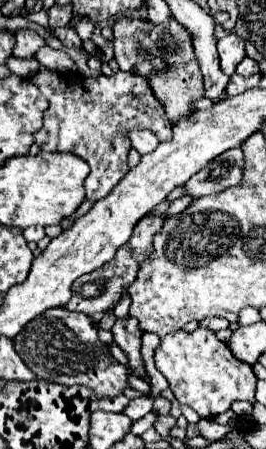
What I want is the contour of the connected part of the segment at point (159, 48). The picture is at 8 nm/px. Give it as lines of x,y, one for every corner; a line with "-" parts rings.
121,17
113,25
113,35
115,35
115,59
121,67
121,71
141,73
141,69
139,69
141,63
149,63
143,55
137,53
139,45
147,47
147,51
151,51
153,55
161,55
169,63
169,71
149,71
147,75
151,79
151,87
155,89
155,97
163,103
165,113
171,119
171,123
177,123
179,119
183,119
195,111
193,103
197,99
205,97
205,89
203,89
205,83
203,83
203,75
199,71
199,63
193,53
191,35
187,35
187,31
183,31
183,27
179,27
179,23
175,19
171,19
171,23
153,25
149,21

